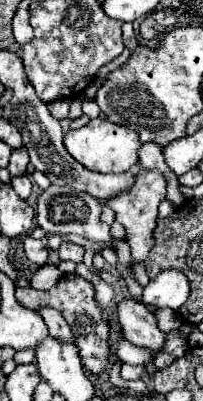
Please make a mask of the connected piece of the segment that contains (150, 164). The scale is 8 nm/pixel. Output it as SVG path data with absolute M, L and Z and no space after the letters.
M143 144L141 150L139 150L139 164L145 170L161 170L165 174L165 180L177 178L177 176L169 174L169 170L165 170L165 158L163 158L163 148L161 146Z

